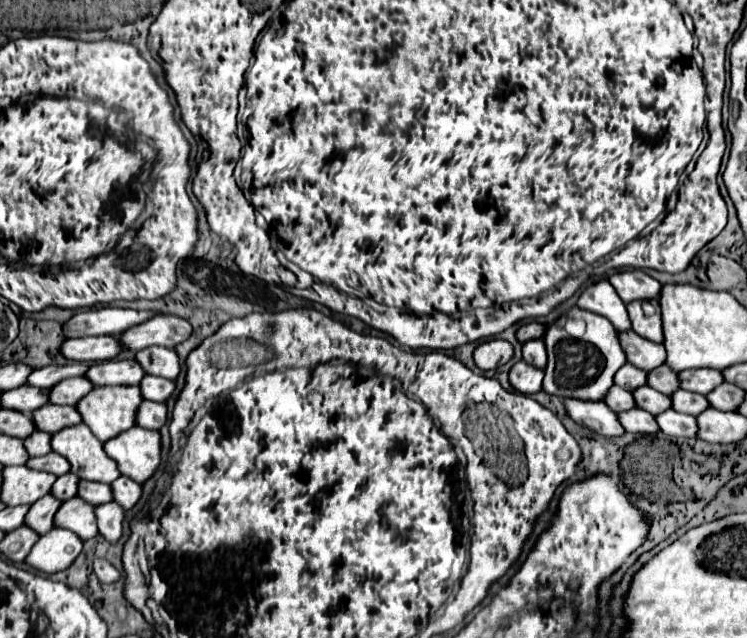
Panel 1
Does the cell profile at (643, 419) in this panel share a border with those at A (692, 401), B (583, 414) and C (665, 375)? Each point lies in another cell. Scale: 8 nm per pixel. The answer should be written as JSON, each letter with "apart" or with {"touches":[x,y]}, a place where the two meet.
{"A":"apart","B":{"touches":[621,423]},"C":"apart"}

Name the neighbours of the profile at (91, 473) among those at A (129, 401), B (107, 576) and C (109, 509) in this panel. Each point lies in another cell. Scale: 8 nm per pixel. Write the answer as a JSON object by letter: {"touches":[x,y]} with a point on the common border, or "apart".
{"A":{"touches":[92,432]},"B":"apart","C":"apart"}

